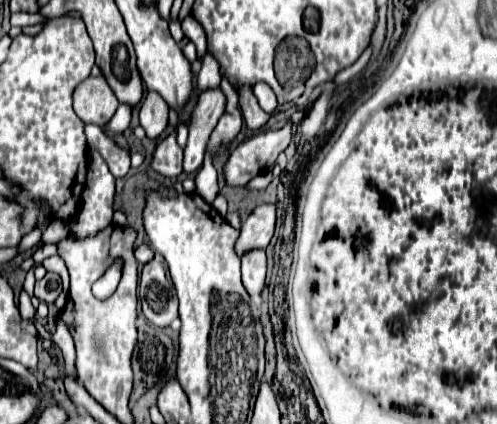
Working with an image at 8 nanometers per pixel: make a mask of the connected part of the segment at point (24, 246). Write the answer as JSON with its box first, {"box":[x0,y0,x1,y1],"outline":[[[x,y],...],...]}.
{"box":[18,228,41,253],"outline":[[[33,228],[28,235],[25,235],[18,247],[20,249],[20,253],[32,248],[41,240],[41,232],[39,232],[39,228]]]}

